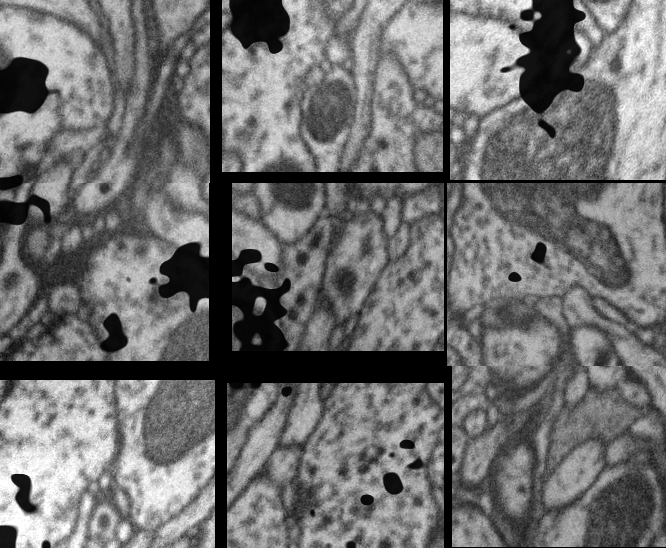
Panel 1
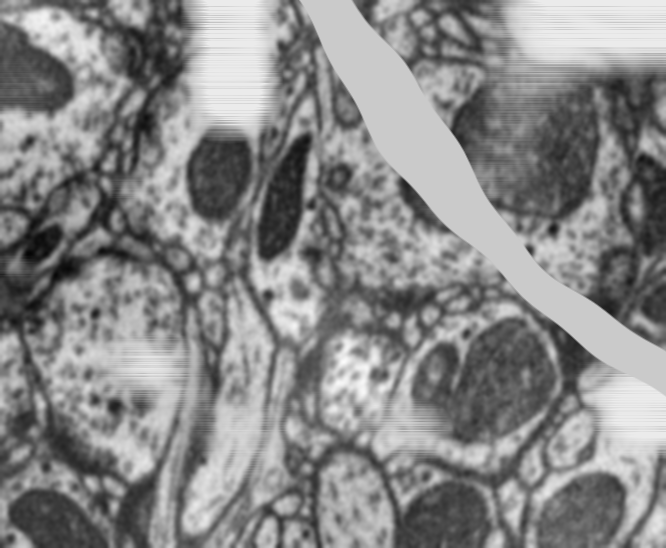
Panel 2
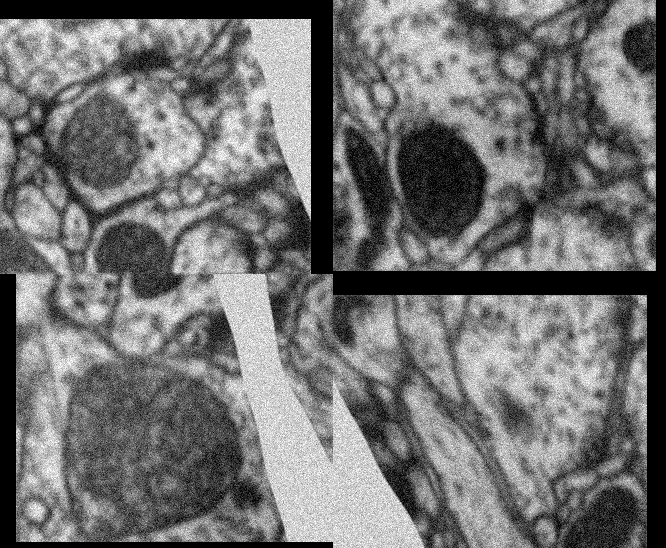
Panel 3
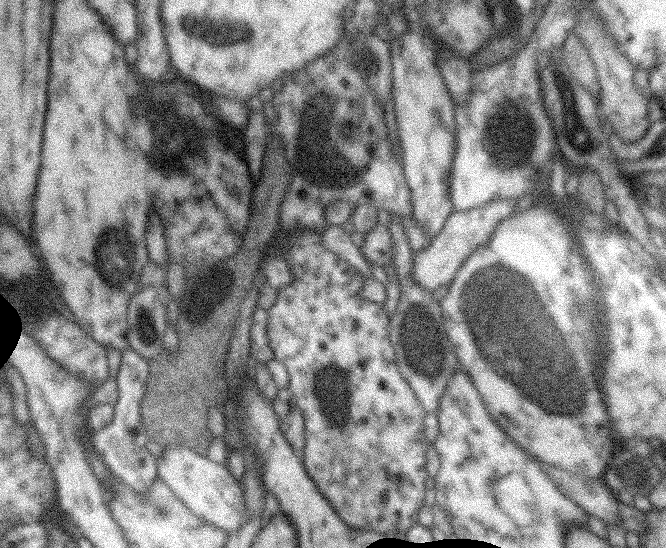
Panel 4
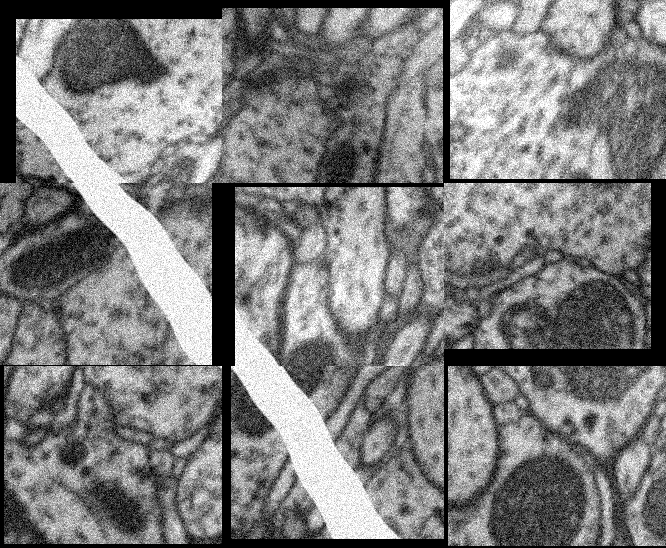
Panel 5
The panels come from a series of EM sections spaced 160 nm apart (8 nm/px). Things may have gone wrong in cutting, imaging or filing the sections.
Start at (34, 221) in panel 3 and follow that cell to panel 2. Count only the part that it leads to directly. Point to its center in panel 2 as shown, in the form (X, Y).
(574, 437)

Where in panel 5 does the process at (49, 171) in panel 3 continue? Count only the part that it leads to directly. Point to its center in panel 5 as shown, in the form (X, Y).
(631, 464)

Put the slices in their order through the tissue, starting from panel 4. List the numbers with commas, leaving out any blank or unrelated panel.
4, 1, 3, 2, 5

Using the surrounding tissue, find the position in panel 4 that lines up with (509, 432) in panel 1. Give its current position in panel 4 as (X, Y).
(239, 415)

